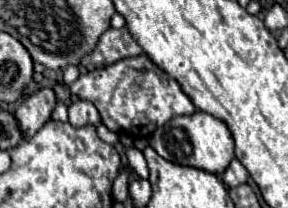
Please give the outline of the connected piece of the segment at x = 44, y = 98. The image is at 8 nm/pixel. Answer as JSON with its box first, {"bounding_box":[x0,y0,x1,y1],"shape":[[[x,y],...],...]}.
{"bounding_box":[16,87,56,137],"shape":[[[42,87],[32,97],[28,97],[18,109],[16,119],[26,137],[32,137],[48,119],[56,107],[56,95],[52,87]]]}

